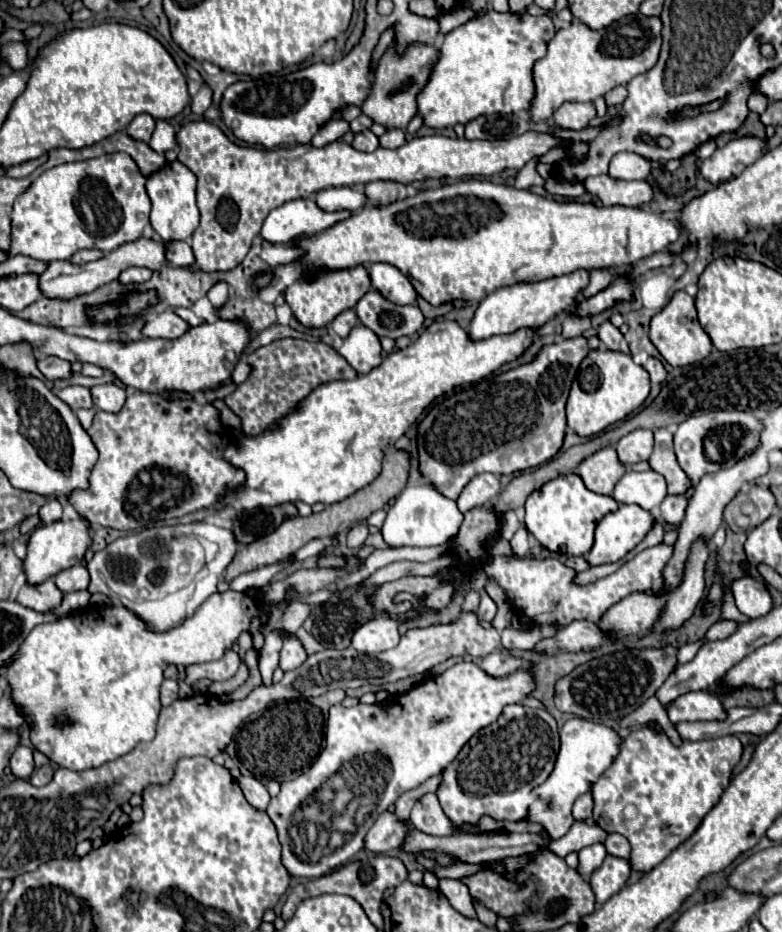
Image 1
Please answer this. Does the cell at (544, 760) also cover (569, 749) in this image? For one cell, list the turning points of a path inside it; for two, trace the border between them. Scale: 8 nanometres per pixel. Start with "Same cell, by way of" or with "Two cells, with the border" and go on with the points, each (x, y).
Two cells, with the border (528, 820), (533, 790), (543, 785), (554, 770), (560, 748), (559, 729)

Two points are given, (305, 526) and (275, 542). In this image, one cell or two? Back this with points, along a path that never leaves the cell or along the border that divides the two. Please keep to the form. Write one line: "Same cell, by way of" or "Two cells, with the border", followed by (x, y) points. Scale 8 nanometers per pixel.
Same cell, by way of (289, 534)

